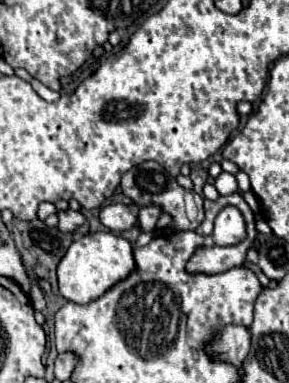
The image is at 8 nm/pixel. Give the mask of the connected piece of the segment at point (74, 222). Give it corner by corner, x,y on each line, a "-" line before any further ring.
73,209
59,211
57,217
59,217
57,229
59,229
61,233
73,233
73,231
77,231
77,229
85,223
85,217
83,217
79,211
73,211

